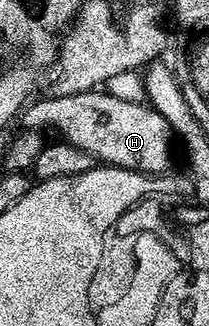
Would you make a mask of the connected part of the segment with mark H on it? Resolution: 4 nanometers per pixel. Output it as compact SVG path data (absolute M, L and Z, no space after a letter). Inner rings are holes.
M105 89L71 96L50 94L47 99L36 99L20 112L19 123L22 128L41 131L45 126L54 127L64 142L91 153L94 160L111 167L141 171L144 175L154 177L170 170L175 136L171 125L167 125L165 118L148 102L120 99Z

